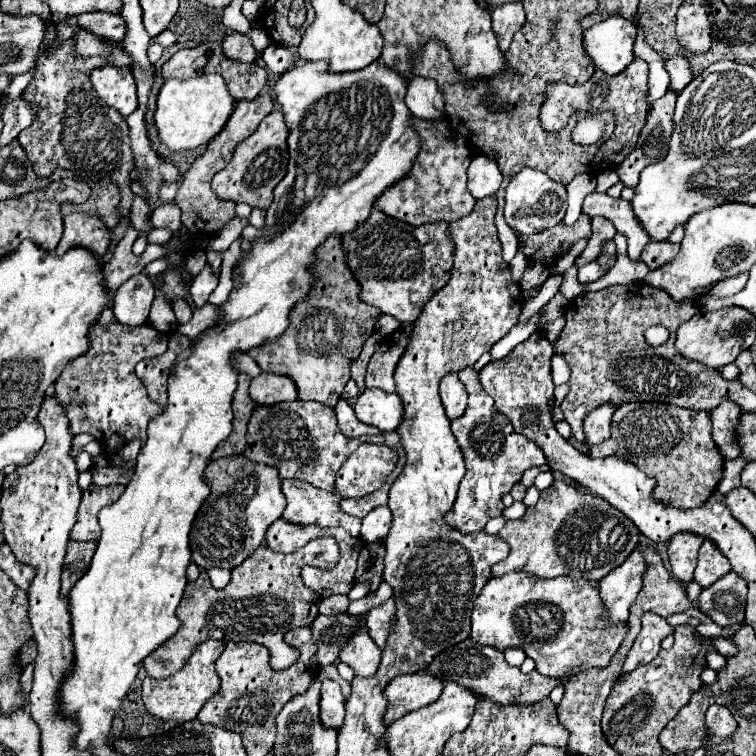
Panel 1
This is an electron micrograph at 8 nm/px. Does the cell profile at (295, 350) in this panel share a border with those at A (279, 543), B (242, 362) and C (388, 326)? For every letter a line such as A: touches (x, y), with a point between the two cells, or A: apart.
A: apart
B: touches (256, 362)
C: touches (377, 322)

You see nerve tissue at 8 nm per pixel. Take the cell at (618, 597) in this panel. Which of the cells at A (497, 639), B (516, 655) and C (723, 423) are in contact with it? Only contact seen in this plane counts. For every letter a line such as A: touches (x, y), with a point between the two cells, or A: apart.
A: touches (606, 607)
B: apart
C: apart

